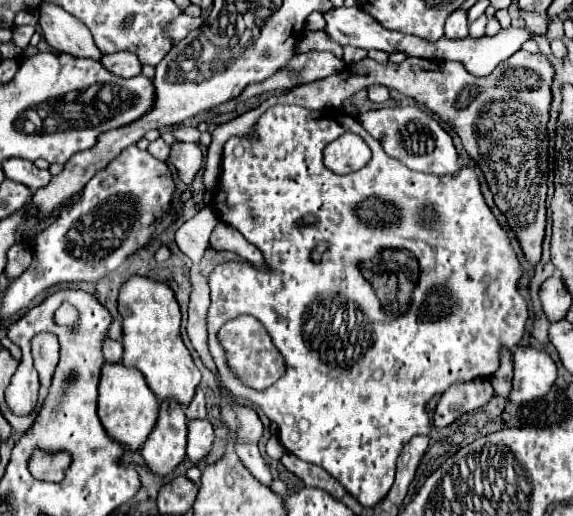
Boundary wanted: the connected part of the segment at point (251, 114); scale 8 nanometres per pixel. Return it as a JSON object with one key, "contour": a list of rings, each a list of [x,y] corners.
{"contour":[[[518,50],[506,62],[502,62],[488,78],[474,78],[458,62],[434,62],[422,58],[406,58],[398,64],[378,64],[364,58],[356,64],[344,66],[334,76],[316,80],[312,84],[282,92],[268,98],[264,104],[250,110],[230,122],[216,126],[212,132],[212,144],[206,152],[204,186],[214,186],[222,172],[222,146],[230,136],[248,134],[258,116],[274,104],[298,104],[310,110],[340,108],[354,92],[368,88],[370,84],[382,84],[398,90],[404,96],[414,98],[428,110],[438,114],[452,130],[462,138],[464,150],[484,172],[488,186],[494,194],[498,208],[506,214],[508,224],[518,236],[522,250],[526,250],[528,262],[536,264],[542,256],[542,242],[546,232],[546,192],[548,192],[548,120],[552,104],[552,80],[554,66],[544,54],[530,54]]]}

